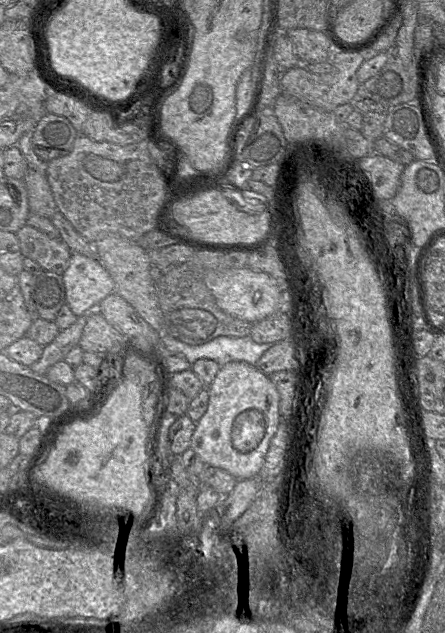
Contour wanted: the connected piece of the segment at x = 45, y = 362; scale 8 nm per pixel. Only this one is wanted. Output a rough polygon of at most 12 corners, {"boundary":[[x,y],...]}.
{"boundary":[[88,315],[79,316],[43,346],[28,367],[45,375],[78,345]]}

